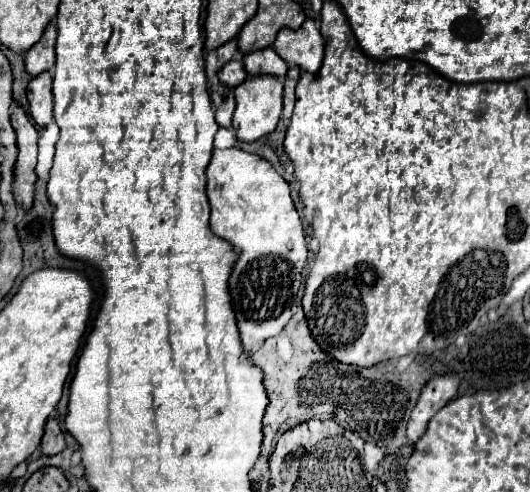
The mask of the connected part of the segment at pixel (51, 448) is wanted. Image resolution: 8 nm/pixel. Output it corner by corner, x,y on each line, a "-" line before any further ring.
52,415
46,423
46,433
44,433
44,439
42,439
42,451
44,455
56,455
60,453
62,449
66,447
66,441
64,441
64,431
60,427
60,421
56,415

